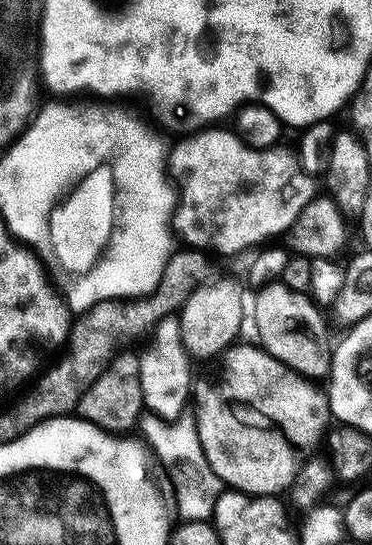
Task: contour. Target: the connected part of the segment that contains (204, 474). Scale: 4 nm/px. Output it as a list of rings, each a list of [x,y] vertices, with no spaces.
[[[189,409],[183,410],[173,421],[167,421],[153,413],[142,412],[137,424],[138,430],[160,463],[167,469],[167,473],[173,480],[173,493],[175,495],[175,511],[185,521],[209,521],[214,513],[215,503],[218,497],[225,491],[222,481],[212,470],[203,454],[202,443],[199,442],[197,417]]]

